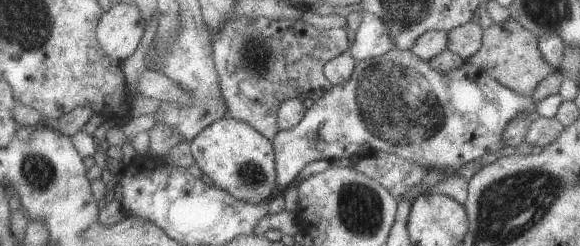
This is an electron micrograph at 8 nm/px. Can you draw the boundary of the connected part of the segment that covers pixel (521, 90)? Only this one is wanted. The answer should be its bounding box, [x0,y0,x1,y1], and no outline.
[465,17,556,97]

